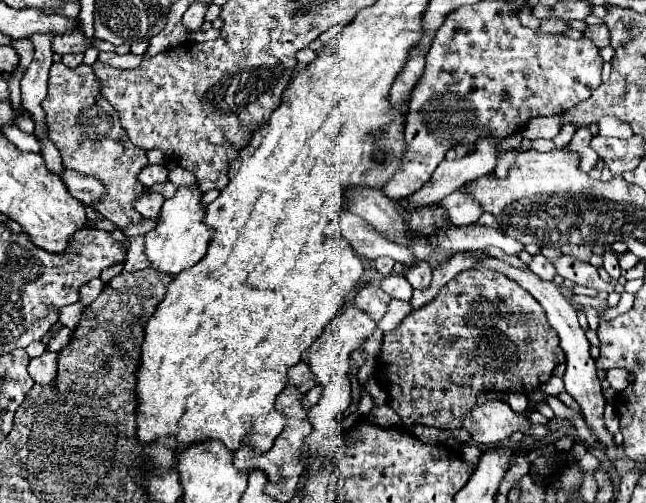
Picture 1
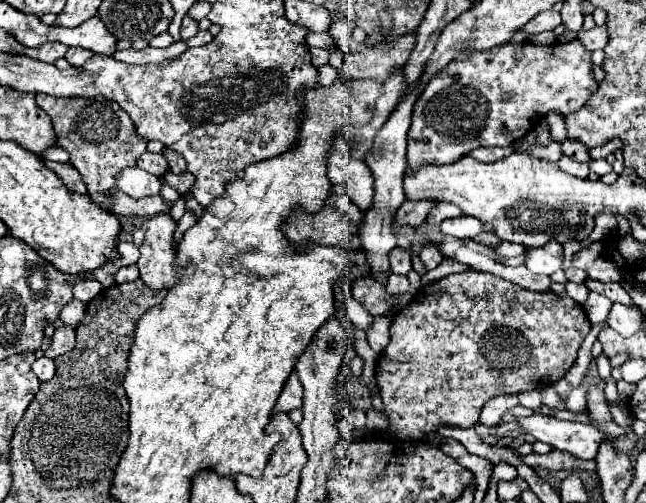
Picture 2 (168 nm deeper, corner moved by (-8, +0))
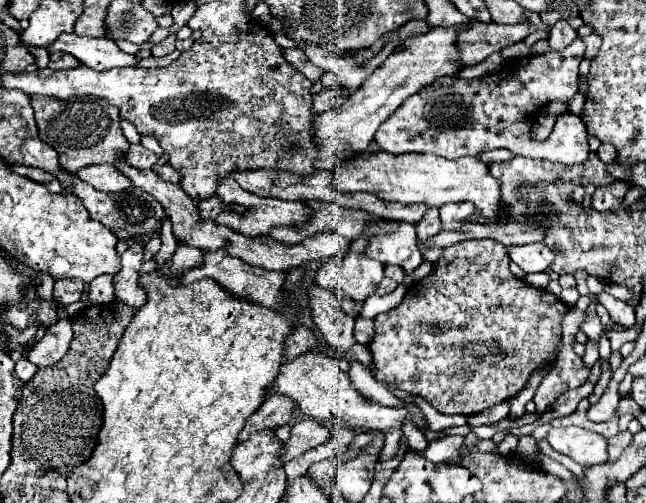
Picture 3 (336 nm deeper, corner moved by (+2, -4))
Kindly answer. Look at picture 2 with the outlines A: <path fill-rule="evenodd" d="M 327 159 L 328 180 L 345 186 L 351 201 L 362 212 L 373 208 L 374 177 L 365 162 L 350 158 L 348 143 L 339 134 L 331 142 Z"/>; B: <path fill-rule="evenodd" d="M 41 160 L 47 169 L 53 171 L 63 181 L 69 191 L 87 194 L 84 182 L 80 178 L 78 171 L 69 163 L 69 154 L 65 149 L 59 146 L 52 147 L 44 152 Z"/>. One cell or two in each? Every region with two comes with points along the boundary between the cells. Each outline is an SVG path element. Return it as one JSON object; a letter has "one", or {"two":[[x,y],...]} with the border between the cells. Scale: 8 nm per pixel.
{"A":"one","B":{"two":[[43,159],[56,161],[68,162]]}}

